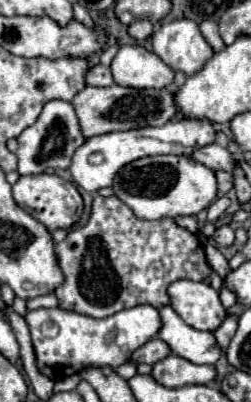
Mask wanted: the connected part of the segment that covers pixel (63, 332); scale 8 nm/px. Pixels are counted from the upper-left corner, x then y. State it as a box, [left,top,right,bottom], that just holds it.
[25,305,161,381]

